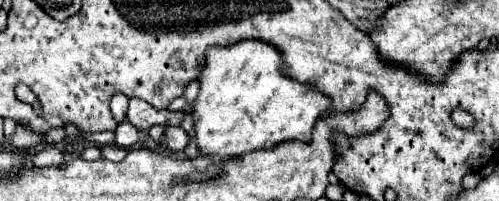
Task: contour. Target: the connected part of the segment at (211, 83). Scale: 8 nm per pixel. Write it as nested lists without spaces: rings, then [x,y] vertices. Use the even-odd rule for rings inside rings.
[[[244,39],[228,47],[208,47],[200,93],[192,103],[196,143],[204,155],[228,159],[282,141],[308,141],[316,119],[330,109],[328,103],[328,95],[284,73],[284,57],[272,43]]]

